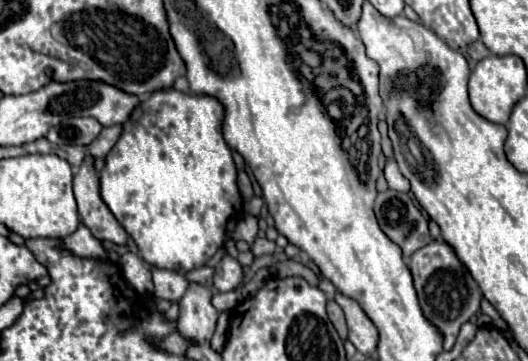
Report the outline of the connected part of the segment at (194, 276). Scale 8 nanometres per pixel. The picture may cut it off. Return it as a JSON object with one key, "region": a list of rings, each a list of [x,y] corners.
{"region":[[[202,266],[202,268],[196,268],[196,270],[188,272],[186,278],[190,282],[208,282],[208,280],[212,280],[212,274],[214,274],[212,266]]]}

